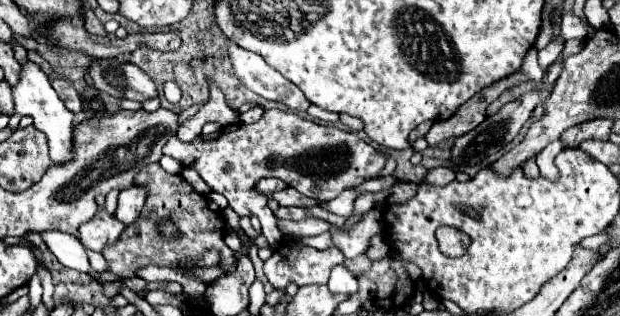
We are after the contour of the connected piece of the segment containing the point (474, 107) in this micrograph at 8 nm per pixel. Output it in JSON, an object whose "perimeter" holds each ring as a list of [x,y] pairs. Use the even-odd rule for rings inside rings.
{"perimeter":[[[509,75],[485,89],[481,89],[477,95],[473,95],[473,99],[469,99],[467,103],[463,103],[457,113],[445,121],[435,121],[433,127],[429,129],[429,133],[425,135],[429,147],[439,145],[441,141],[449,139],[449,137],[461,137],[465,133],[469,133],[471,129],[475,129],[483,119],[485,119],[485,109],[487,105],[497,99],[505,89],[513,87],[513,83],[519,81],[527,81],[527,77],[523,75]]]}

